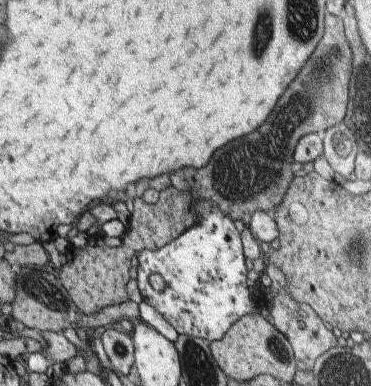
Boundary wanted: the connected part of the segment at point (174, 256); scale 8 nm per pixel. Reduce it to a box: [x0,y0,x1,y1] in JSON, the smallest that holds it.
[138,205,258,342]

